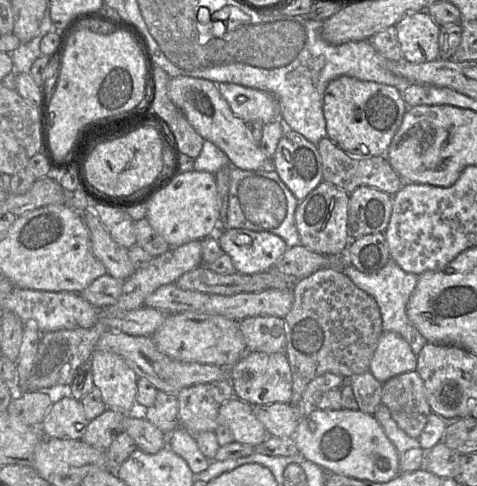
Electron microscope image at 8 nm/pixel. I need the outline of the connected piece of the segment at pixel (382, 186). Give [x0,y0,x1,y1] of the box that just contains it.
[317,136,404,196]

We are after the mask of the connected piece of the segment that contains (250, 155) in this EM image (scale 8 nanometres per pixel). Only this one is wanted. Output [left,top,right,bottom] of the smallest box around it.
[169,77,272,170]

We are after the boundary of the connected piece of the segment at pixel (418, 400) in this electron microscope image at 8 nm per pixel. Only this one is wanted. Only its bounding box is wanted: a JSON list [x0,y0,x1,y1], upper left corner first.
[382,371,432,439]

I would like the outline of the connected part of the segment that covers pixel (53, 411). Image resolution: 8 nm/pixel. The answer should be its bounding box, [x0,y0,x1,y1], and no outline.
[41,394,89,440]

